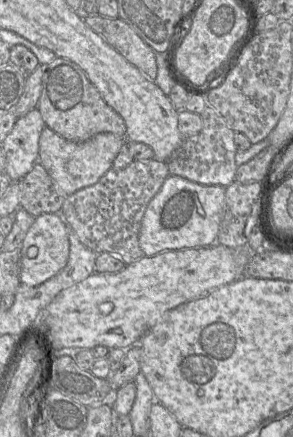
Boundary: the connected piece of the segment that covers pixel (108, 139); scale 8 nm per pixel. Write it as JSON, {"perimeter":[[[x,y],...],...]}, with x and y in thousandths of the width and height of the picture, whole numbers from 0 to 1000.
{"perimeter":[[[154,286],[133,316],[130,371],[157,387],[215,446],[324,421],[372,387],[430,314],[334,304],[290,325],[246,325]]]}

